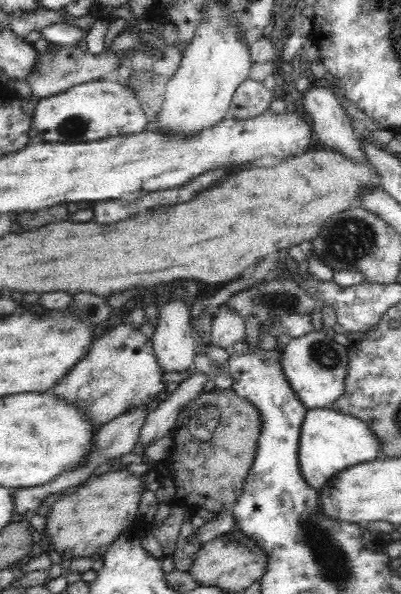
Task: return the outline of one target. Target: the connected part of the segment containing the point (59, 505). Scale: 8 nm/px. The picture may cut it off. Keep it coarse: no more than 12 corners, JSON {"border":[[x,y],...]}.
{"border":[[116,468],[56,499],[20,573],[101,555],[140,531],[142,481]]}

